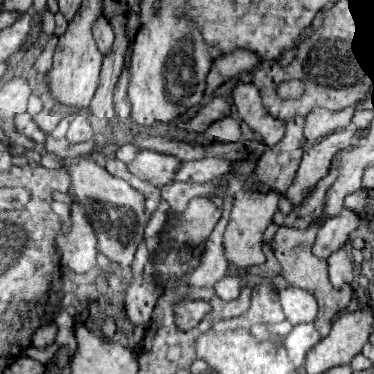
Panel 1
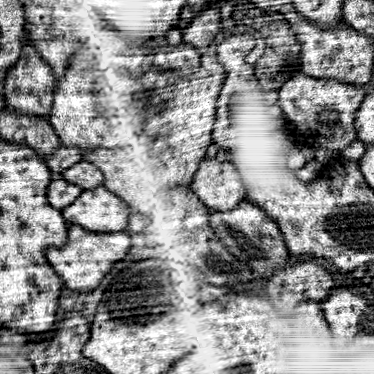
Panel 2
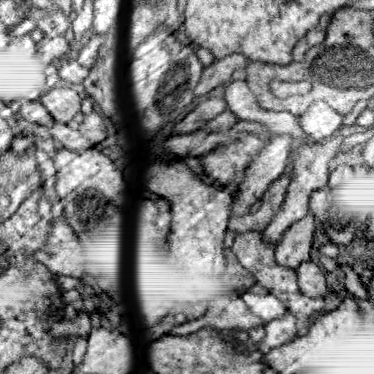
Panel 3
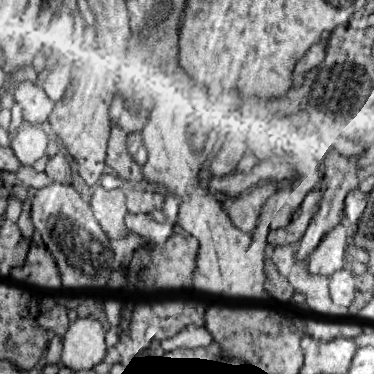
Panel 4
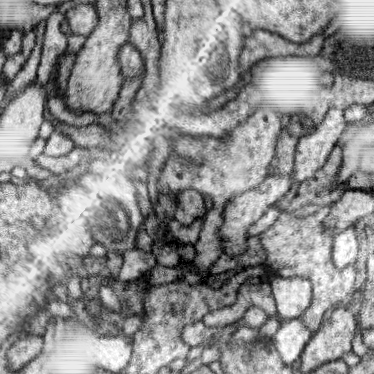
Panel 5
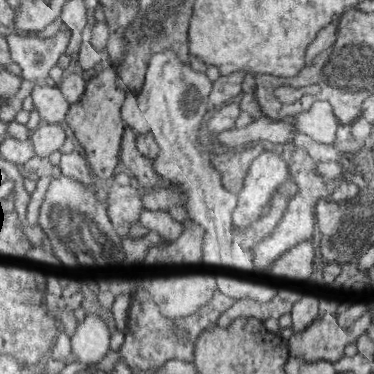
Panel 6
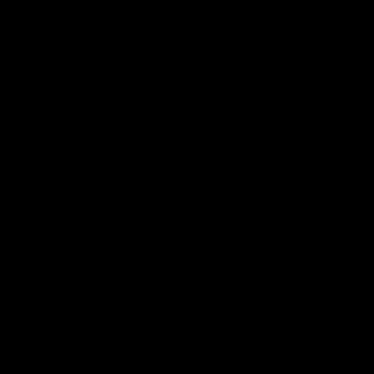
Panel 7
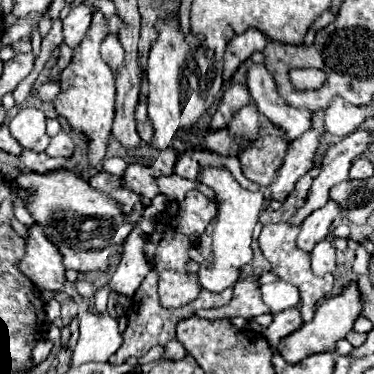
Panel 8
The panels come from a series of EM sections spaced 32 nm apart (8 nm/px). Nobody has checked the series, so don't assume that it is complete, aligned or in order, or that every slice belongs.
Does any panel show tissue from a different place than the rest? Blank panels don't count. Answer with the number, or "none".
2

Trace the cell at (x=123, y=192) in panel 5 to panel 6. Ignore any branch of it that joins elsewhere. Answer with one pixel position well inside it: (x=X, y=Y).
(x=71, y=216)

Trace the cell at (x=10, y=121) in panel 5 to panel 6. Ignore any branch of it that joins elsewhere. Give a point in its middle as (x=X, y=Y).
(x=49, y=138)

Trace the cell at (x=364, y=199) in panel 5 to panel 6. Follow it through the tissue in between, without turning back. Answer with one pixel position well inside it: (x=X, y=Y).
(x=295, y=268)

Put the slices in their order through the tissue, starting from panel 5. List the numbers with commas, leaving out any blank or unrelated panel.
5, 1, 8, 3, 4, 6

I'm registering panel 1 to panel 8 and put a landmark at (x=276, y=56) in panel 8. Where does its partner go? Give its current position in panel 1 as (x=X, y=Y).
(x=262, y=75)

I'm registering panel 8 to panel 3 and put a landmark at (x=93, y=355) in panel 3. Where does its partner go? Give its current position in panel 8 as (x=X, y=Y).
(x=84, y=343)

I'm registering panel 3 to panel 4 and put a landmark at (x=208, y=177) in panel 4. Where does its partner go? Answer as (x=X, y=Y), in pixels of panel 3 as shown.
(x=173, y=136)

